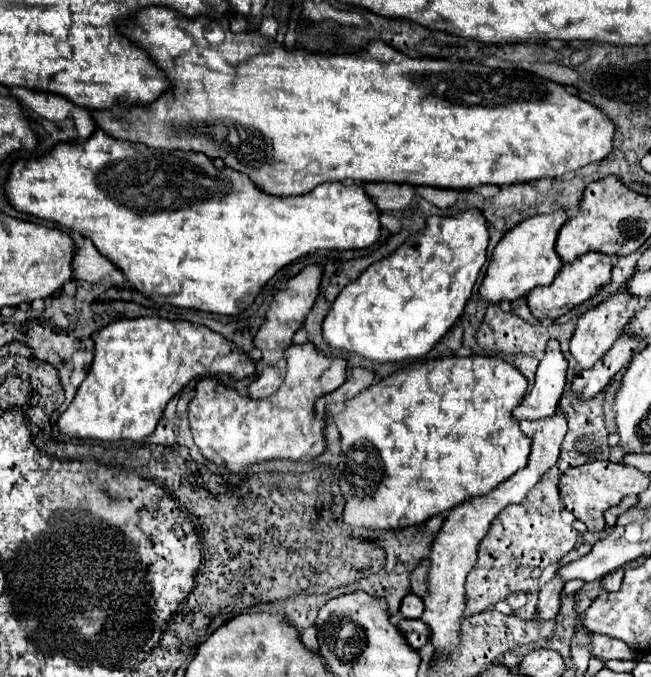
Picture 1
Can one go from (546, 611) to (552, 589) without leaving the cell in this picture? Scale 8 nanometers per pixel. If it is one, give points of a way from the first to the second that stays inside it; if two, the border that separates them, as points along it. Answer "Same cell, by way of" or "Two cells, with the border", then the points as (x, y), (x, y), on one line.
Same cell, by way of (544, 602)

